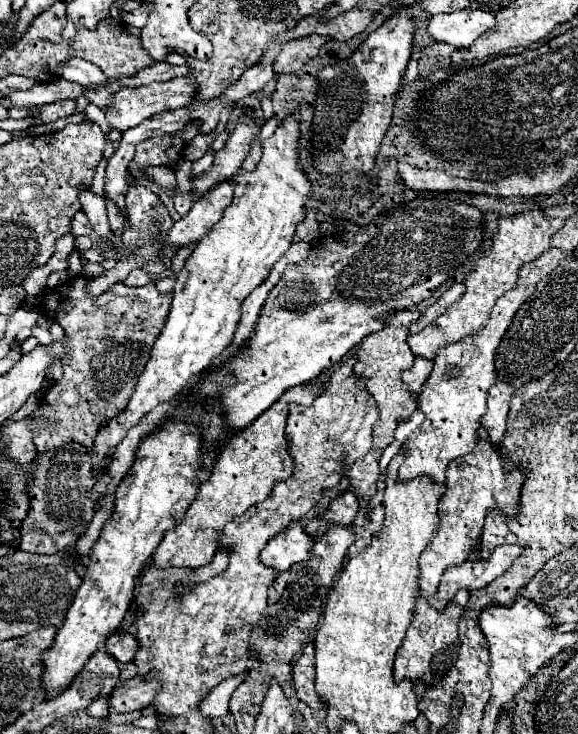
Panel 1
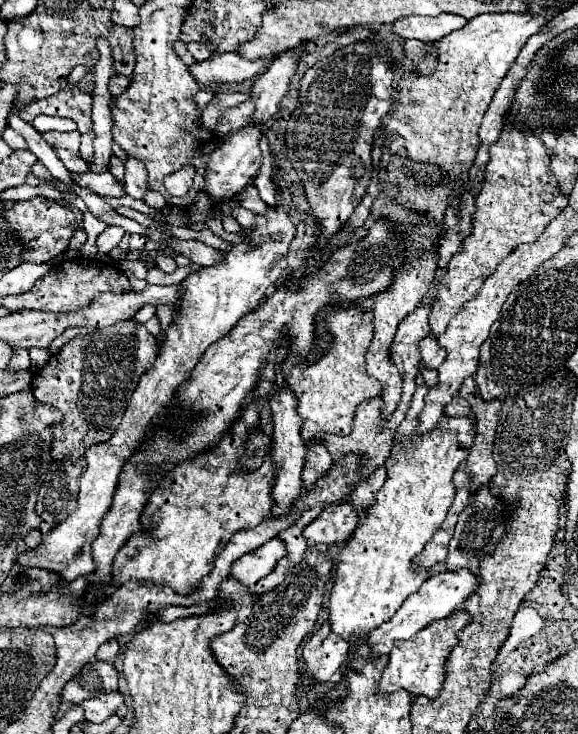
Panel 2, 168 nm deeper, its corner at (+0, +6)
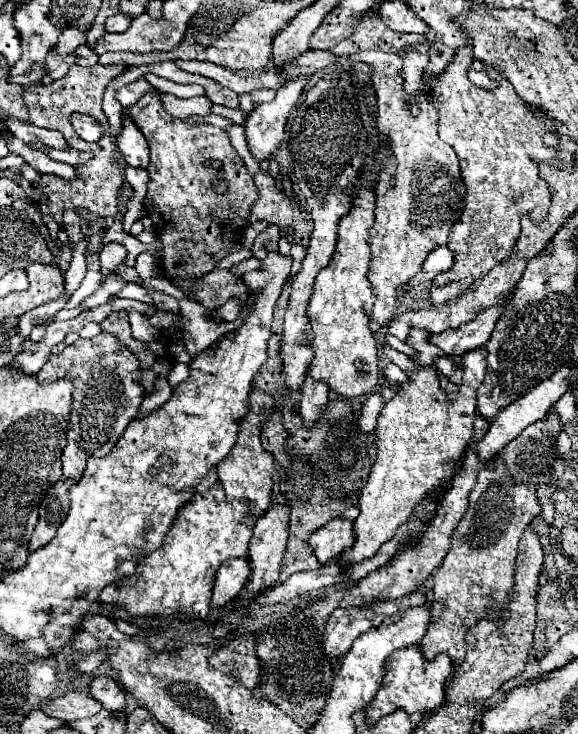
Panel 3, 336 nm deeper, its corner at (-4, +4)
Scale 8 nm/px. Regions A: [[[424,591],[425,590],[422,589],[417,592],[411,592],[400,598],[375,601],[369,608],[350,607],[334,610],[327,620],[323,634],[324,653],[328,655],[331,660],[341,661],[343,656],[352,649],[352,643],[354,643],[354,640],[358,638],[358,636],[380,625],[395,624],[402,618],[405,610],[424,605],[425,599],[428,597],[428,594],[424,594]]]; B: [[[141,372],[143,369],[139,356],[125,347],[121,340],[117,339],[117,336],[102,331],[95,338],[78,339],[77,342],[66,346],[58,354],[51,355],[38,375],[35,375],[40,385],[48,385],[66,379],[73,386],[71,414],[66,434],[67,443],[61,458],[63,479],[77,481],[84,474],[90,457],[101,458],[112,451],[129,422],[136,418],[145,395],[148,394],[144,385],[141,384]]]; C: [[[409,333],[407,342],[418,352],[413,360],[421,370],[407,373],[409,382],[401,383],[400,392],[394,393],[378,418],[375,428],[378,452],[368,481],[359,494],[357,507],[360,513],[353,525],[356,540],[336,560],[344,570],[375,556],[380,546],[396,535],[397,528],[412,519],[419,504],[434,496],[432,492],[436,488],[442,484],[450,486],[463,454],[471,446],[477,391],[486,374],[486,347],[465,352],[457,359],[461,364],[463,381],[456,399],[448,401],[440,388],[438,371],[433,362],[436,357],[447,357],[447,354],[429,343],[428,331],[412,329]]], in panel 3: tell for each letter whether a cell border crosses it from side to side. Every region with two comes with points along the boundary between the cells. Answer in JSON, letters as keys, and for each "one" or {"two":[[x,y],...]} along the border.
{"A":"one","B":"one","C":"one"}

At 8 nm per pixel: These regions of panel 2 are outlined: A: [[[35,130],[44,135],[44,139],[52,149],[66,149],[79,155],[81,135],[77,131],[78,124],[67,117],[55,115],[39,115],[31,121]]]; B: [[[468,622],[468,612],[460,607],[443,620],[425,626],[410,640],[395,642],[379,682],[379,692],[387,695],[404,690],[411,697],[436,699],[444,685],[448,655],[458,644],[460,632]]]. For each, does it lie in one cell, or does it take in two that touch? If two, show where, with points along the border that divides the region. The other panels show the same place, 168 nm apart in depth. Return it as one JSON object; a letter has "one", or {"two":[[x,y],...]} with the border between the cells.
{"A":{"two":[[76,131],[50,130],[43,134]]},"B":"one"}

